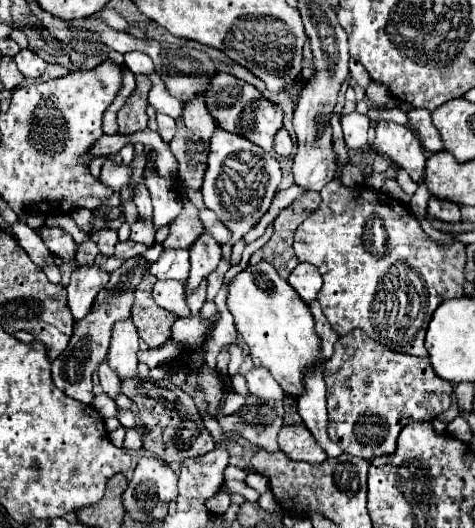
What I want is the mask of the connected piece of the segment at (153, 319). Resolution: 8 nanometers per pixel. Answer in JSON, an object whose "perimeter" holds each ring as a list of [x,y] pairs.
{"perimeter":[[[146,271],[138,287],[134,287],[134,307],[132,307],[132,319],[138,327],[138,333],[142,341],[154,349],[162,347],[172,335],[170,335],[170,325],[178,315],[158,307],[152,299],[152,287],[156,283],[156,277]]]}

